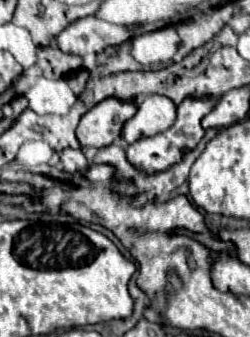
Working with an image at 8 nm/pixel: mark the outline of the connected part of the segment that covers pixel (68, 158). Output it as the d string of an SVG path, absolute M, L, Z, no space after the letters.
M65 149L61 151L61 167L65 173L81 173L89 167L81 149Z

